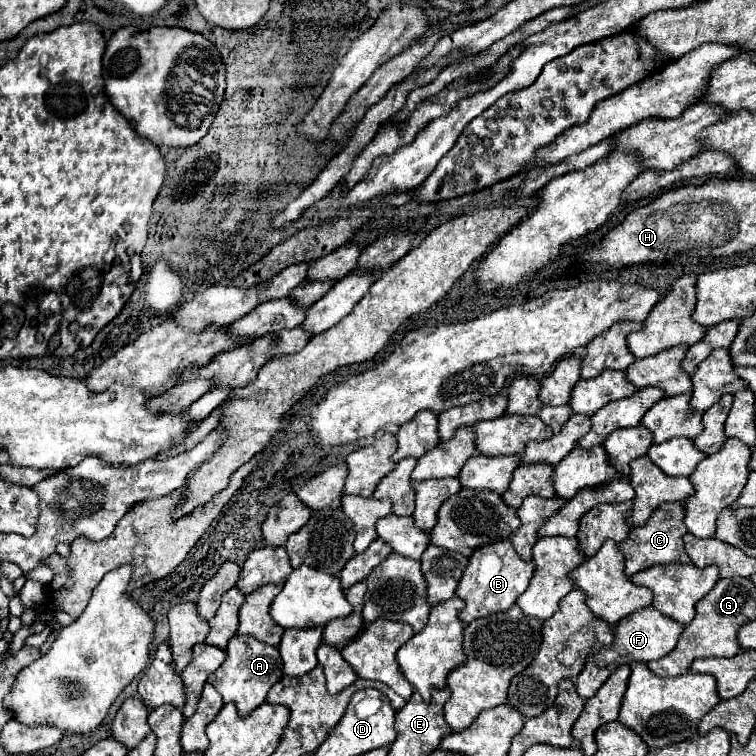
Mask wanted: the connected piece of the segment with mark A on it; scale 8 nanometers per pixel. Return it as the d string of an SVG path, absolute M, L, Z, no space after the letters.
M234 636L226 648L226 654L224 664L210 674L208 682L218 688L224 702L234 702L240 716L246 716L266 702L268 690L282 678L282 658L276 646L264 644L254 636Z

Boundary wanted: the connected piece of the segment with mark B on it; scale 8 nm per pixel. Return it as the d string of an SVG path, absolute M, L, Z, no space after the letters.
M500 540L494 544L486 544L478 548L470 556L470 564L464 570L464 576L456 588L456 596L460 596L466 606L460 612L462 622L472 622L492 612L502 612L514 606L518 596L528 588L530 578L534 576L534 562L524 562L510 540Z

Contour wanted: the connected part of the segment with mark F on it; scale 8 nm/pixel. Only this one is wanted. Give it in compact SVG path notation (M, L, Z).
M644 608L644 610L636 610L634 614L626 616L624 620L620 620L616 624L616 642L610 648L602 648L596 654L588 656L584 670L578 674L576 678L576 688L578 694L586 700L592 698L598 688L610 678L610 674L624 666L624 664L632 664L632 662L652 662L658 658L664 658L666 654L670 654L676 648L676 642L682 634L684 626L678 624L676 620L664 616L662 612L654 610L654 608Z

